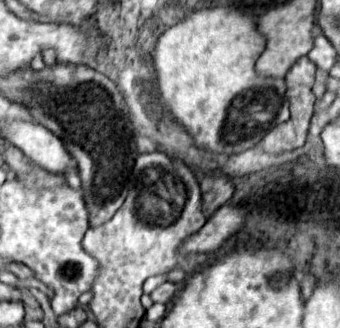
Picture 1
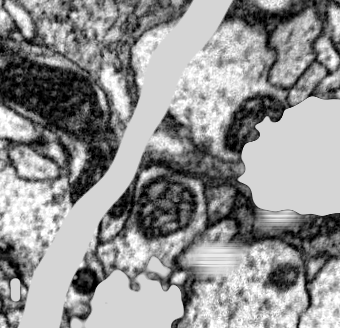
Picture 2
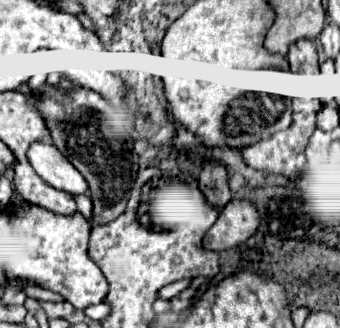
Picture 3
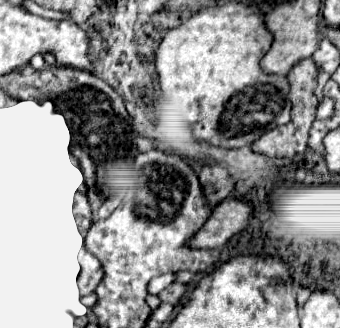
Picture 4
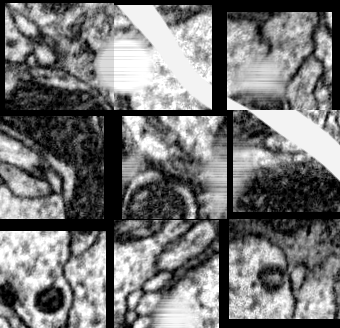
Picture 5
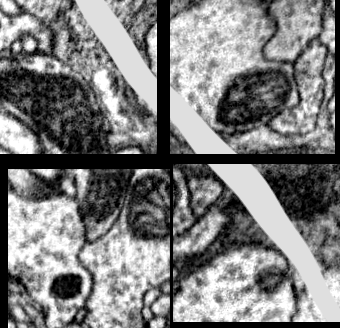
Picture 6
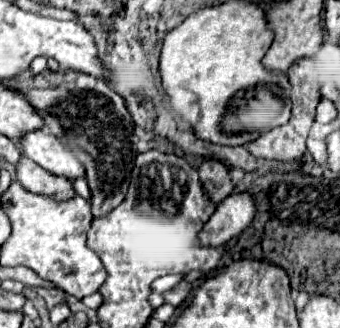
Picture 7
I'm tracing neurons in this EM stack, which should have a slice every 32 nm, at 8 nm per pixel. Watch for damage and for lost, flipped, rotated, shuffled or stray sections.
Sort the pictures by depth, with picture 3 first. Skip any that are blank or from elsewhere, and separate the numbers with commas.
3, 7, 4, 1, 6, 5, 2

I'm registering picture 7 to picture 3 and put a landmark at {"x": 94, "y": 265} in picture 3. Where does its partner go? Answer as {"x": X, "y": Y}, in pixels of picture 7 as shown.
{"x": 94, "y": 254}

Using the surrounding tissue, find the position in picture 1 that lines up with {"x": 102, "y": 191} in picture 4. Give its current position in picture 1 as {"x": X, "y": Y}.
{"x": 103, "y": 191}

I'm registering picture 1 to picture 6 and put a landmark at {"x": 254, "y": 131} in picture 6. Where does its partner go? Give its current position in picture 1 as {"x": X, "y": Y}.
{"x": 249, "y": 151}

